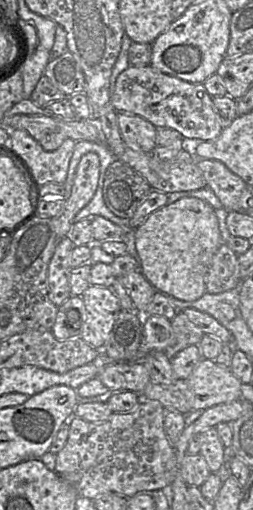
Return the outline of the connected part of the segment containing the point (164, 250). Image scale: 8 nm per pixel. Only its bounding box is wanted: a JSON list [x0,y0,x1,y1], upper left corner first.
[134,197,224,301]

